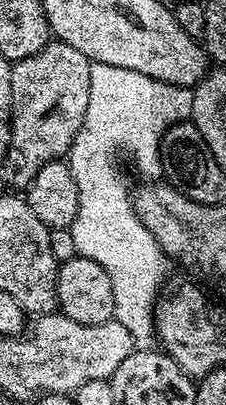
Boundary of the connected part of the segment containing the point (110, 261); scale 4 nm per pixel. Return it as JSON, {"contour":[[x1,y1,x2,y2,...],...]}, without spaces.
{"contour":[[91,64,88,111,84,111,84,123,80,123,68,154,78,196,76,219,69,227,76,251,78,256,92,259,92,263,100,263,108,271,108,279,112,279,114,320,128,327,138,343,149,342,146,340,155,336,154,311,166,281,168,258,153,237,126,237,126,221,137,222,138,216,130,185,118,166,118,156,127,153,142,169,157,166,166,128,177,121,191,120,193,98,193,88,164,83,124,67]]}

